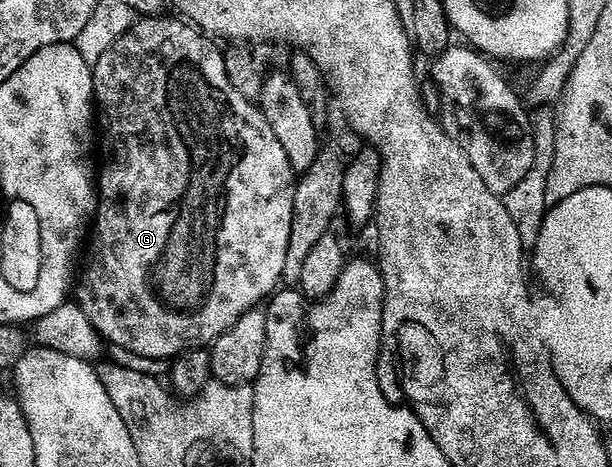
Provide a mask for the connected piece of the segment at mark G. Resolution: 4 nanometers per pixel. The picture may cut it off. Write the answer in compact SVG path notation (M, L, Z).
M145 17L137 21L125 36L120 37L103 54L99 63L92 66L99 127L105 130L105 168L99 171L99 202L95 234L92 236L93 260L89 263L89 272L76 298L106 344L122 346L141 357L172 361L187 351L208 348L216 339L223 337L223 333L227 333L227 329L231 329L239 317L260 308L282 286L299 175L293 170L291 161L287 161L287 153L283 145L279 145L279 137L275 137L271 125L267 125L267 117L261 112L260 106L254 100L243 97L235 85L227 85L229 78L222 48L217 48L213 44L216 42L196 26L180 18L165 18Z

